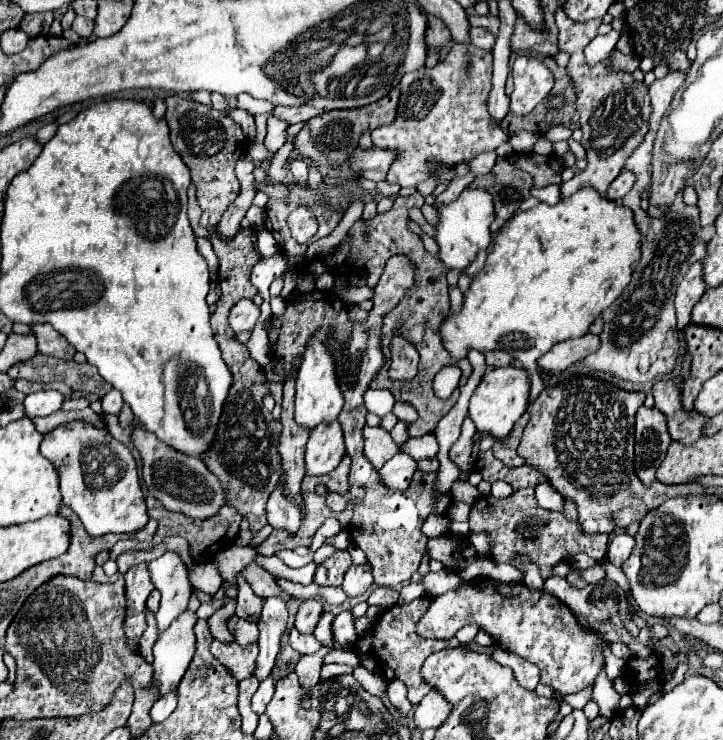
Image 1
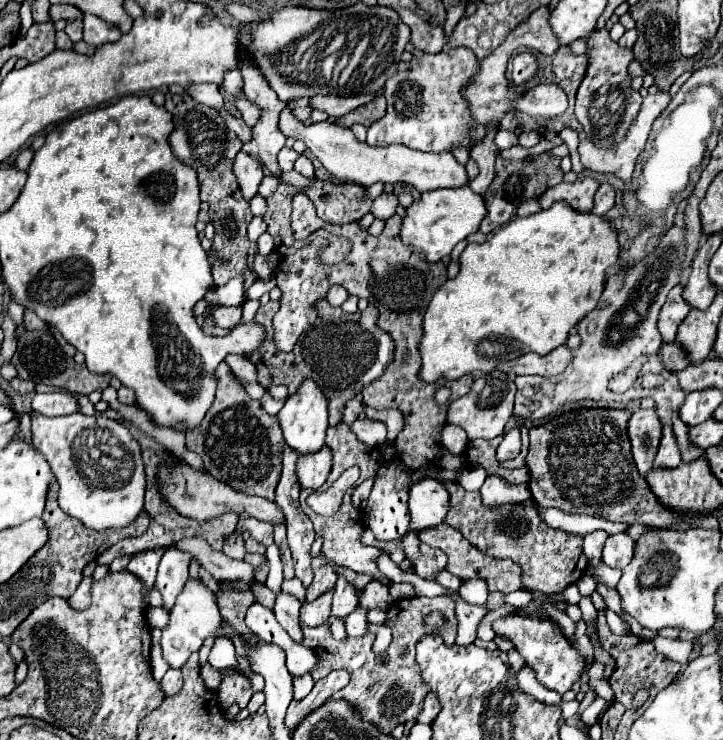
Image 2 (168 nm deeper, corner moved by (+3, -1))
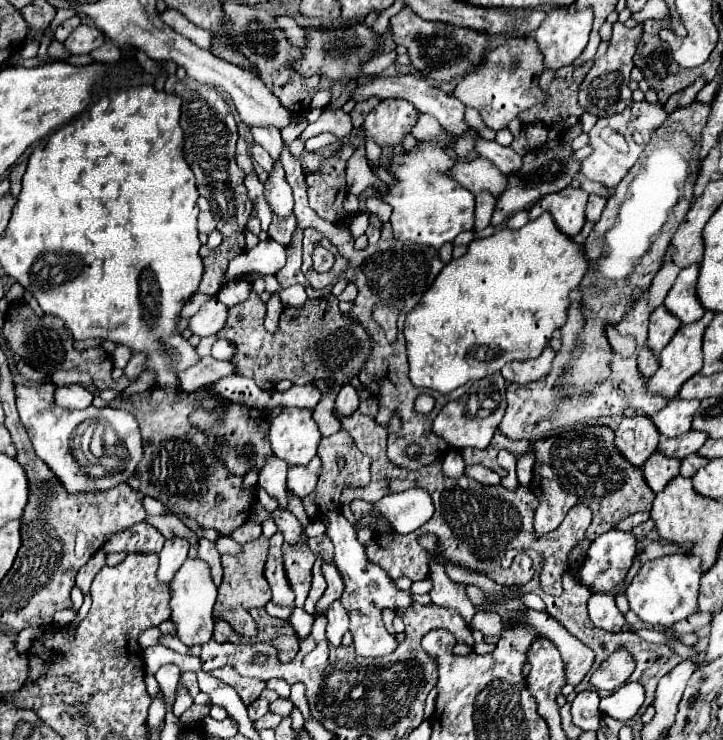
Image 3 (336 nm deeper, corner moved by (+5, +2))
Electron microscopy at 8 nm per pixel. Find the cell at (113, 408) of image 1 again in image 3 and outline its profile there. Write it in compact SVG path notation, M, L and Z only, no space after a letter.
M118 345L112 354L114 366L124 369L131 358L131 351L125 346Z

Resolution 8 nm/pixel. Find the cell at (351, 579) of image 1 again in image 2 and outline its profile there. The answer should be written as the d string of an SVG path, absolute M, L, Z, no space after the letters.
M339 576L337 584L335 584L335 594L333 594L333 608L331 608L331 616L345 620L345 616L349 616L349 612L353 612L359 604L355 586L351 582L345 582L343 576Z

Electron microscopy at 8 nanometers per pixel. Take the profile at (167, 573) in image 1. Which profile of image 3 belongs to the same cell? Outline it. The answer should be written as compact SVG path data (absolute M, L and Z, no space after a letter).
M179 537L165 541L163 551L159 553L159 571L157 571L157 579L161 583L171 583L171 579L175 577L179 567L185 563L187 551L189 551L187 541L183 541Z

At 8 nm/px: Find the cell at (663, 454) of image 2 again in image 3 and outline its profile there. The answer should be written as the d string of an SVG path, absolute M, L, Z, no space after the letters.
M655 453L645 465L643 465L643 473L645 473L645 481L647 485L659 493L673 477L679 475L679 459L677 457L667 457L663 453Z

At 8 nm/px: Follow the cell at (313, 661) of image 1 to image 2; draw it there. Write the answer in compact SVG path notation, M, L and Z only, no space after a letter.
M307 672L303 678L295 678L293 686L295 686L295 700L301 700L301 698L303 698L305 694L309 694L311 688L313 688L313 678L311 678L311 674Z

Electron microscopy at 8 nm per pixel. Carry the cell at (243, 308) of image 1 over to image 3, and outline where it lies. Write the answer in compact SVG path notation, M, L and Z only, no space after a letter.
M211 299L207 301L199 311L197 315L191 317L189 321L189 327L193 333L205 337L205 335L211 335L211 333L217 333L225 327L225 321L227 321L227 311L229 307L223 305L221 301L217 299Z

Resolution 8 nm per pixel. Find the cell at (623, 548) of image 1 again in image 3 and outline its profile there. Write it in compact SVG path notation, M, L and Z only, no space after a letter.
M611 529L603 535L599 535L583 561L581 569L581 585L595 591L609 591L615 583L619 583L629 567L631 559L635 555L637 539L633 533Z

